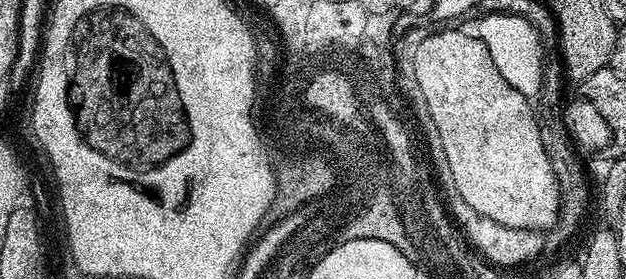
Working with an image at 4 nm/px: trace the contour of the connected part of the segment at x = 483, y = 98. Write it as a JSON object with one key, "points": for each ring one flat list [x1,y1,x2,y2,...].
{"points":[[442,30,439,34,430,32,413,49,414,82,418,85,420,98,427,102,456,192,464,204,476,208,480,216,496,220,496,224,508,224,508,228,549,231,562,209,562,193,540,140,538,116,531,99,500,76,488,48,473,33,465,34,462,30]]}

